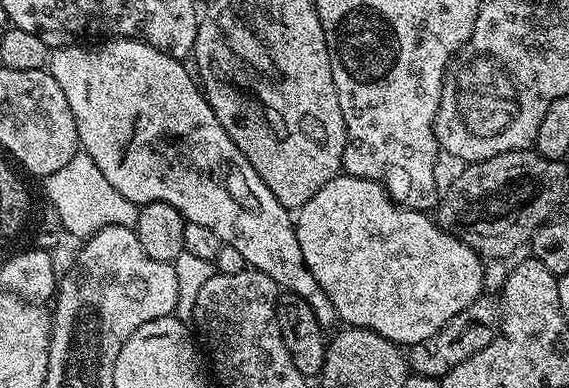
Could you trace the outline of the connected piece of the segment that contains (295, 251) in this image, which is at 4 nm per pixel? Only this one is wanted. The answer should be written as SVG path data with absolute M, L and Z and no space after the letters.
M107 39L102 43L76 43L52 48L49 72L53 79L57 79L61 91L65 91L65 99L69 99L69 107L73 111L73 119L77 123L82 152L89 154L93 163L97 163L97 167L101 167L101 175L105 175L105 179L109 179L109 183L113 183L113 187L117 187L117 191L121 191L121 195L125 195L125 199L129 199L138 206L160 201L161 203L169 203L169 207L177 207L177 211L183 216L184 221L202 223L204 227L209 227L209 231L214 231L221 238L223 244L237 247L237 251L241 251L241 255L245 255L248 266L269 275L269 279L273 279L273 283L279 286L280 290L305 298L311 305L311 310L315 312L315 318L319 320L320 325L330 326L330 321L336 320L335 308L321 291L321 283L317 283L317 279L313 279L313 271L309 271L309 267L305 263L305 255L301 255L301 243L297 243L292 214L284 205L277 203L273 191L269 191L269 187L265 187L261 175L257 175L257 171L253 171L249 159L245 159L245 155L241 155L237 143L233 143L233 139L229 139L229 135L225 135L225 127L221 127L221 123L217 123L217 115L213 115L213 107L209 107L207 98L203 96L203 90L197 84L192 70L188 66L187 70L183 65L186 64L180 58L165 55L161 51L149 47L144 41Z

